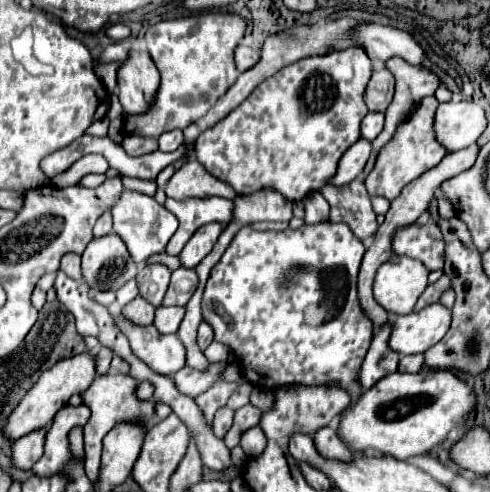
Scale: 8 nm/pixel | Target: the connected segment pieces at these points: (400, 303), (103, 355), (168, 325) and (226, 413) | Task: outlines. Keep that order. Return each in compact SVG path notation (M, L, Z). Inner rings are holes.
M395 255L377 269L373 297L387 313L413 313L417 299L427 287L427 275L429 271L421 261Z
M101 347L101 349L97 351L95 361L97 361L97 373L99 373L99 375L101 375L101 373L107 373L109 363L111 363L111 357L113 357L113 353L111 353L109 349L105 349L105 347Z
M157 307L155 311L155 327L161 333L177 333L185 315L185 307Z
M219 407L215 413L215 419L213 419L213 431L217 433L217 437L223 439L223 435L231 427L231 423L233 423L233 411L229 407Z

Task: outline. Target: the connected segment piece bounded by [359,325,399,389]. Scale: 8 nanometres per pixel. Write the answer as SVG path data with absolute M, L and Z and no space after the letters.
M389 325L381 327L381 331L377 331L373 335L369 353L367 353L361 373L359 373L359 381L361 381L363 389L371 389L373 383L377 383L381 377L397 371L399 357L397 357L397 353L393 353L389 349L387 341L389 341Z

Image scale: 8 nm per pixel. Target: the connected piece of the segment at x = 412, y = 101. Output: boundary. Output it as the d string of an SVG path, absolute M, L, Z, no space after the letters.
M393 57L393 59L389 59L389 61L387 61L387 69L395 75L395 81L397 81L397 85L395 85L395 99L391 101L389 109L385 111L385 127L383 127L381 135L379 135L379 137L371 143L371 145L373 145L373 151L371 151L371 157L369 157L367 165L365 165L363 179L365 179L365 177L367 177L367 173L373 169L373 165L375 165L375 161L377 161L379 151L381 151L381 149L383 149L383 147L385 147L385 145L393 139L393 135L395 135L397 127L399 127L405 119L409 119L409 117L411 117L411 113L415 111L415 107L421 103L421 99L423 99L423 97L433 95L433 93L435 93L435 89L441 85L441 81L439 81L439 77L437 77L437 75L429 73L429 71L427 71L427 69L423 69L423 67L409 65L409 63L405 63L405 61L397 59L397 57Z

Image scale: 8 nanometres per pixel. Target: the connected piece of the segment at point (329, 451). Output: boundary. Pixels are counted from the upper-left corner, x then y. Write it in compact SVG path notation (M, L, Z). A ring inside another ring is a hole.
M323 427L313 435L313 443L317 445L317 451L323 457L329 459L339 459L339 461L351 461L349 449L345 449L343 441L339 439L337 431L333 427Z

